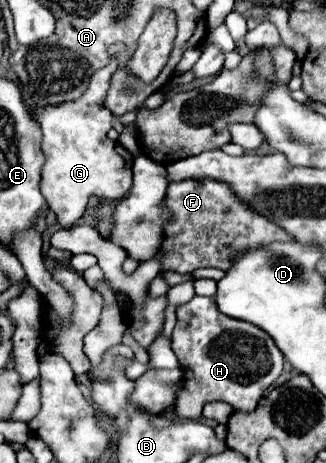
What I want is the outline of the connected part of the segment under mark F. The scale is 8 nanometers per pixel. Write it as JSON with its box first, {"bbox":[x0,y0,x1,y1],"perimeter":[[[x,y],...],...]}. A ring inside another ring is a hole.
{"bbox":[160,180,290,274],"perimeter":[[[182,180],[172,182],[166,190],[164,206],[172,212],[172,218],[164,224],[164,242],[160,246],[162,270],[174,270],[190,274],[196,268],[214,266],[228,270],[236,252],[244,248],[256,248],[270,244],[272,240],[288,240],[290,236],[276,228],[268,218],[252,212],[240,202],[234,192],[216,180]]]}

